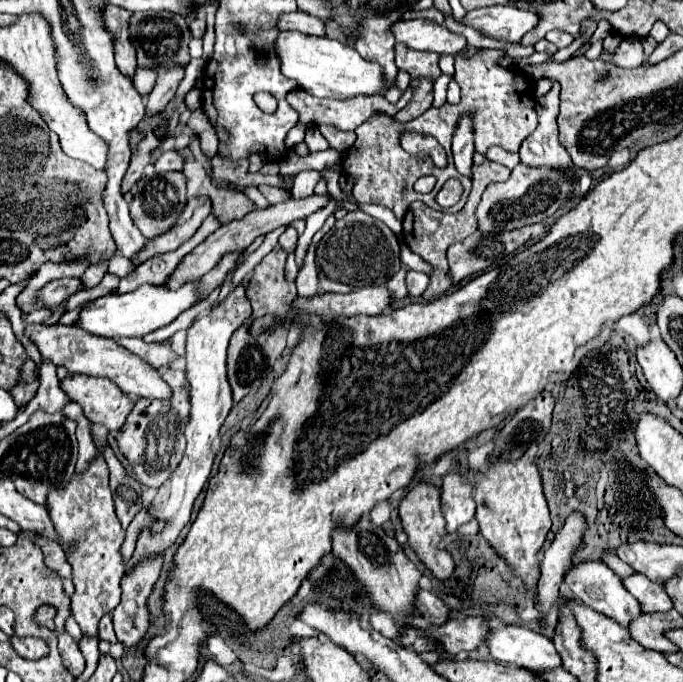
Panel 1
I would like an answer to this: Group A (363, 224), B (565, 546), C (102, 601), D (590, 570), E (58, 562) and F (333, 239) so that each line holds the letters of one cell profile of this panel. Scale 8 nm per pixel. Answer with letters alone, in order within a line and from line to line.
A F
B
C
D
E

